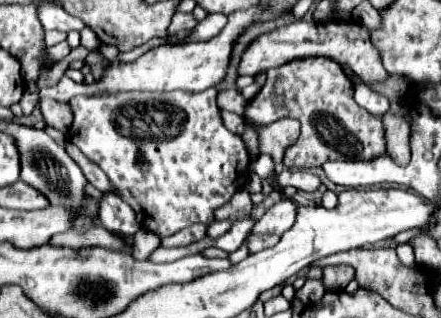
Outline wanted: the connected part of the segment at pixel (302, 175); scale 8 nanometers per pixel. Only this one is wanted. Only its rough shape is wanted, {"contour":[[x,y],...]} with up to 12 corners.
{"contour":[[283,170],[279,186],[313,192],[321,180],[305,170]]}

